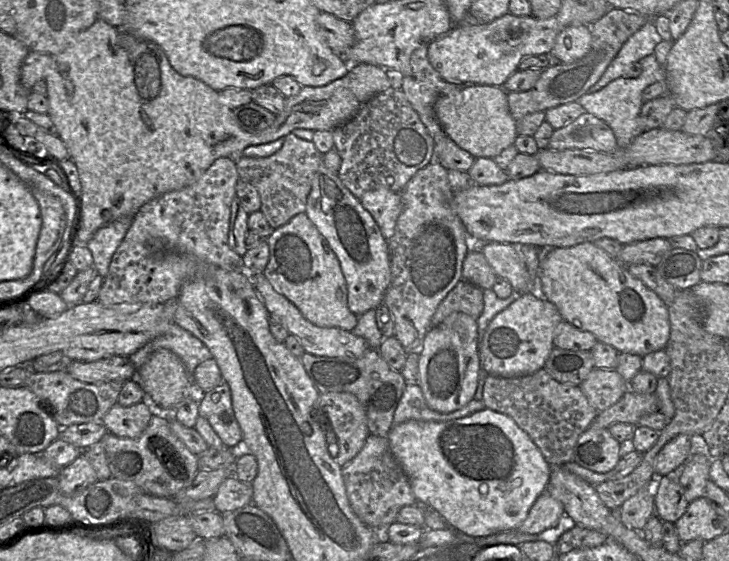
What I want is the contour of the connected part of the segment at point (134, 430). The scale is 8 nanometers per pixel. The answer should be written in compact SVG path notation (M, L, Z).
M147 399L128 407L117 403L104 415L102 423L118 437L136 438L147 428L154 412Z

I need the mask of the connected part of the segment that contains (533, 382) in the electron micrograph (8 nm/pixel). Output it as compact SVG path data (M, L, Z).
M544 368L533 374L518 377L488 375L484 381L482 400L486 408L511 417L519 428L529 435L550 465L564 465L574 460L574 447L577 440L599 413L589 403L580 386L560 383Z

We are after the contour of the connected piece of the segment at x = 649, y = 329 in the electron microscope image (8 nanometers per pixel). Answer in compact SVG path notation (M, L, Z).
M584 242L573 247L551 248L540 263L538 294L556 306L564 321L592 333L599 342L614 347L619 353L643 358L649 353L664 350L668 343L668 307L655 292L634 277L626 265L593 242Z

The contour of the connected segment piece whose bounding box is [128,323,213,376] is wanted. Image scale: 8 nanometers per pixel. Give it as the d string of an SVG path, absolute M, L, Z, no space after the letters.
M171 323L165 334L148 342L128 358L138 370L160 348L166 348L178 355L191 376L200 363L213 357L200 339L176 323Z

